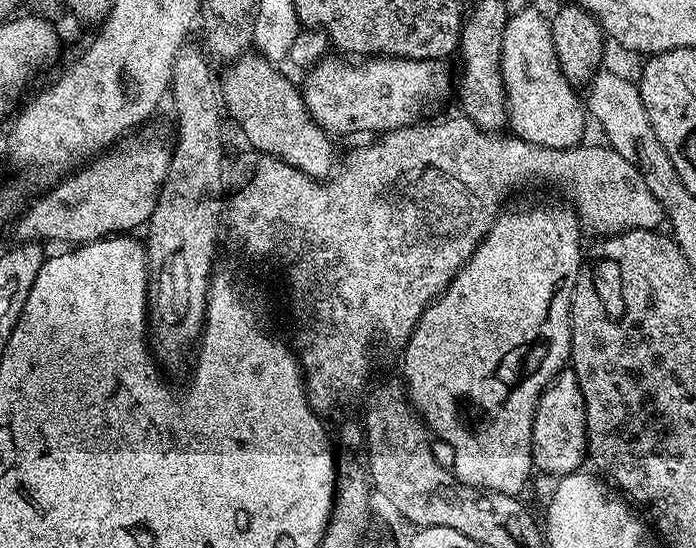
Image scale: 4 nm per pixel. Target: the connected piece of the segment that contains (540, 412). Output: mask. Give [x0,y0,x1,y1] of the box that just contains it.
[532,366,587,478]

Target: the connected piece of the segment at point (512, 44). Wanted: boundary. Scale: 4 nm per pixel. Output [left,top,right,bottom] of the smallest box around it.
[500,8,586,148]

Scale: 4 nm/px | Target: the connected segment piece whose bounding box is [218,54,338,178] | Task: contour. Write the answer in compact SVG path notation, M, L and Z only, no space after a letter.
M245 54L239 60L231 61L224 72L224 80L219 81L218 87L222 97L223 107L240 123L244 136L248 139L249 149L265 152L268 156L276 156L282 162L302 170L302 174L317 178L328 178L333 175L338 164L333 137L325 132L322 126L314 122L304 104L304 98L299 87L296 88L280 72L275 72L273 61L259 54Z

